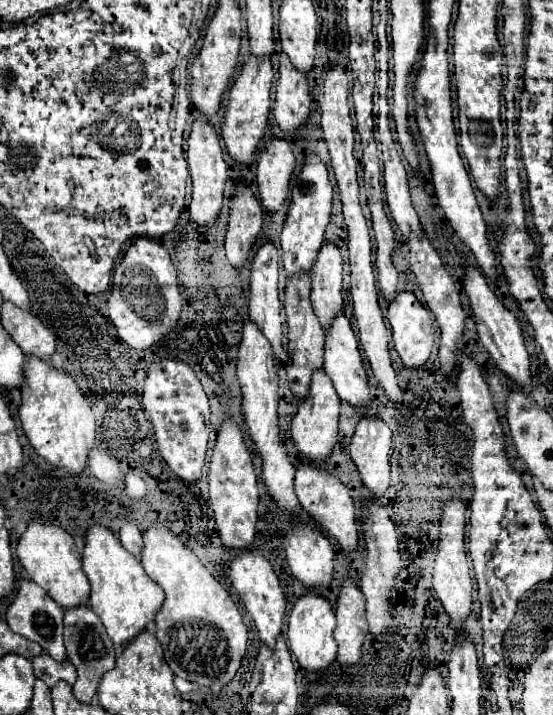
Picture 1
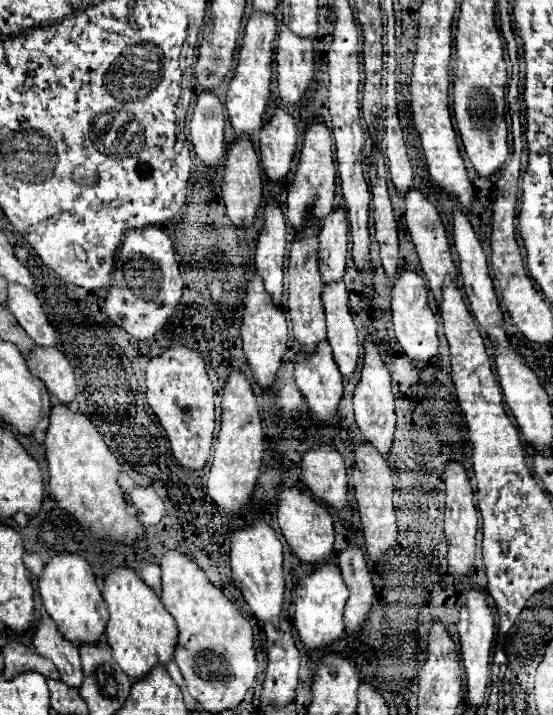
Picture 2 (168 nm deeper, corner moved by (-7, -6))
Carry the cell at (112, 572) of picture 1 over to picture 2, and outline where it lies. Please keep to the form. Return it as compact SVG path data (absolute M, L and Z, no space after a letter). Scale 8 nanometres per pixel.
M116 566L104 576L102 598L108 604L110 618L104 630L106 642L112 646L114 660L124 672L138 680L146 676L152 666L168 664L174 656L178 628L172 620L172 614L164 608L160 596L136 574L130 566Z

